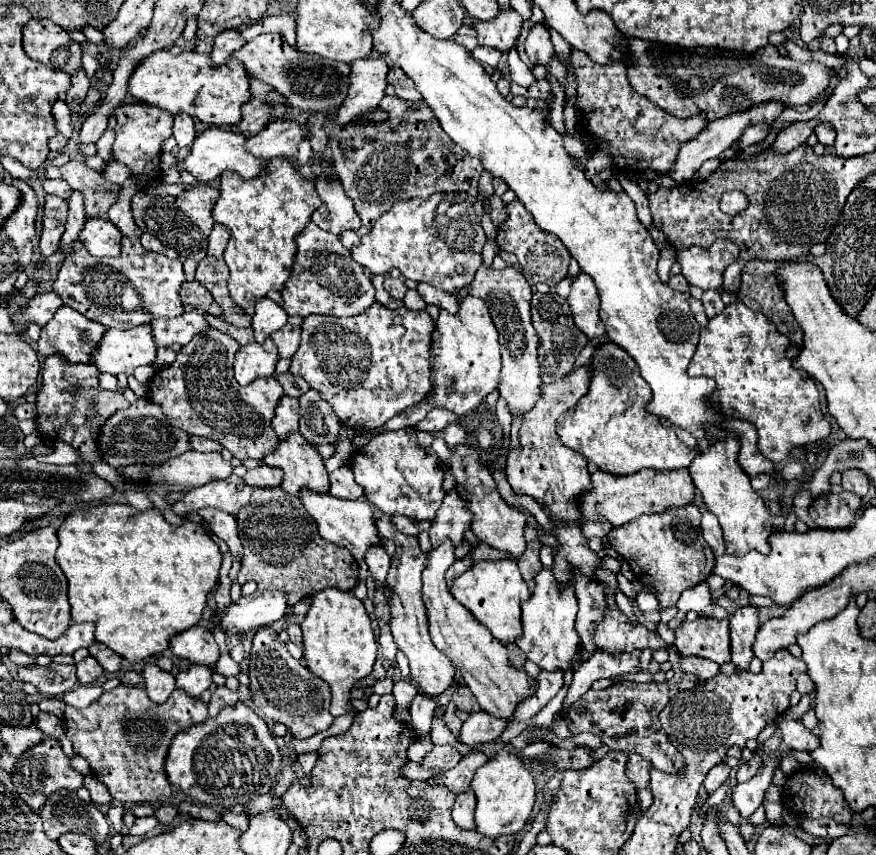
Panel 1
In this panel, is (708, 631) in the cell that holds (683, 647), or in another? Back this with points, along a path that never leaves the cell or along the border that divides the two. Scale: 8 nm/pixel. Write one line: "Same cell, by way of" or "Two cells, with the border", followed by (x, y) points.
Same cell, by way of (697, 638)

